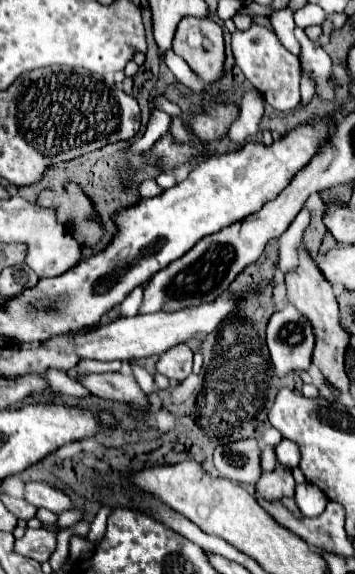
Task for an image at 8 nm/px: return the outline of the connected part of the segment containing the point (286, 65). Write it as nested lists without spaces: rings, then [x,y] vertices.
[[[252,22],[252,26],[244,32],[236,30],[232,34],[232,54],[234,54],[236,64],[244,72],[244,76],[250,80],[250,84],[264,96],[264,100],[272,108],[294,110],[300,104],[300,76],[302,76],[302,72],[298,66],[298,58],[280,44],[278,36],[270,28]]]

